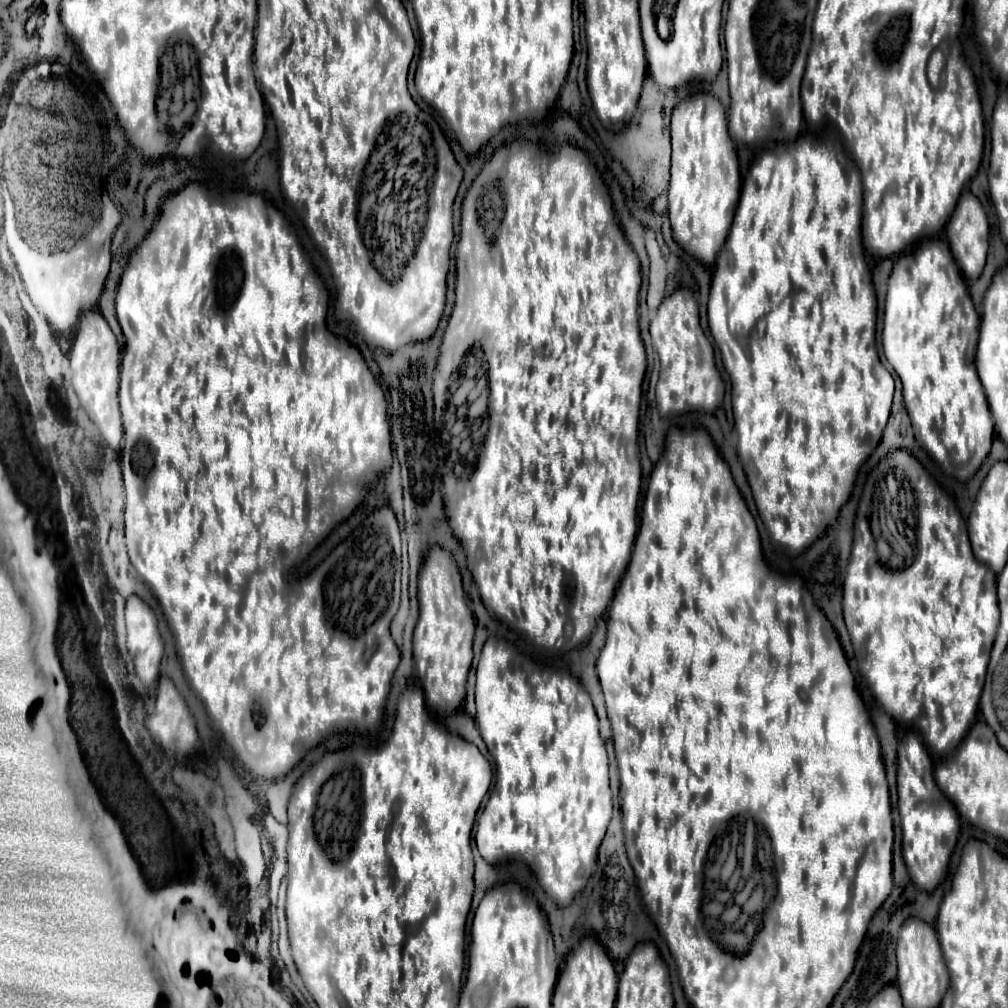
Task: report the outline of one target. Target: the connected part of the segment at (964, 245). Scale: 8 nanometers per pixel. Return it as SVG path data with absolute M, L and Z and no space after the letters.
M970 191L962 193L946 225L946 239L962 273L968 279L978 277L988 253L988 219L980 201Z

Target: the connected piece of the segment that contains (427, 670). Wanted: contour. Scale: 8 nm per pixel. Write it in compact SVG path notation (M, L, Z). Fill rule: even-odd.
M432 547L418 581L420 619L414 629L414 663L428 709L452 715L466 697L466 679L472 663L474 617L466 605L458 567L448 551Z

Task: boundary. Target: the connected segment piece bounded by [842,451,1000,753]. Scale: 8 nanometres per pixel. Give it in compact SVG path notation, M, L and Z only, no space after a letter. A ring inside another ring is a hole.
M894 451L886 461L886 471L890 469L900 469L916 495L918 555L904 571L888 571L880 567L880 561L876 559L876 545L872 543L872 531L868 531L866 511L870 503L868 499L862 499L854 521L854 547L844 579L844 621L852 639L858 669L884 711L900 725L912 725L930 751L952 753L976 719L990 649L1000 623L996 575L992 569L976 561L956 503L950 503L949 496L934 483L914 455L910 451Z

